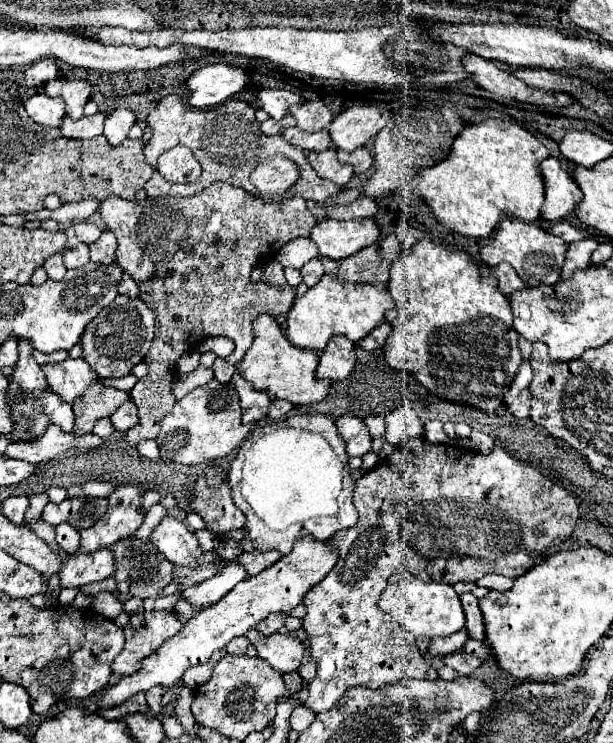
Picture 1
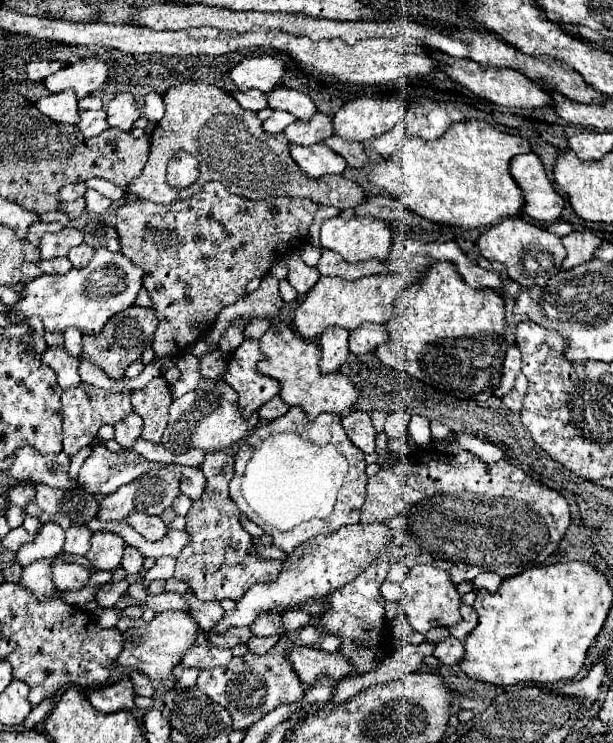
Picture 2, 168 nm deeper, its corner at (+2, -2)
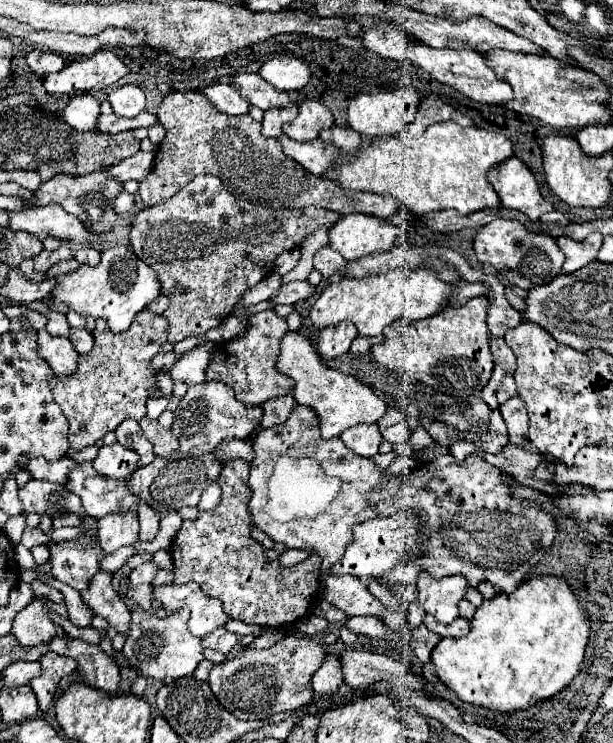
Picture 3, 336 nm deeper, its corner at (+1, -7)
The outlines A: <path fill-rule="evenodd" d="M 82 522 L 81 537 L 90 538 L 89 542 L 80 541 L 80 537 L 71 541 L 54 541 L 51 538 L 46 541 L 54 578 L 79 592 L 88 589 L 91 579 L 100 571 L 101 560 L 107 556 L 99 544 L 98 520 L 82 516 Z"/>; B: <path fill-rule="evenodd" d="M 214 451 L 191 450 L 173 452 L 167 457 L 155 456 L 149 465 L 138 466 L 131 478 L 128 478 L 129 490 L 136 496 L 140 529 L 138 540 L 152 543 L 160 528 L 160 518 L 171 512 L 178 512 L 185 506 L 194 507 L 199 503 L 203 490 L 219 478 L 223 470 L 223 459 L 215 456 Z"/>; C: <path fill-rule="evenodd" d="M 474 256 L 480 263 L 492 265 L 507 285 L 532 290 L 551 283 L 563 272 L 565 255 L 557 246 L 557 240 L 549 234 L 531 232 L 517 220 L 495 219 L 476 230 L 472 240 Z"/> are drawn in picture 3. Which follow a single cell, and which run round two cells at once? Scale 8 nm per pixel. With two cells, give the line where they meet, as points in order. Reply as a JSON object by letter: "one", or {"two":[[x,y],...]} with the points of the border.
{"A":"one","B":{"two":[[137,497],[147,502],[160,517]]},"C":"one"}

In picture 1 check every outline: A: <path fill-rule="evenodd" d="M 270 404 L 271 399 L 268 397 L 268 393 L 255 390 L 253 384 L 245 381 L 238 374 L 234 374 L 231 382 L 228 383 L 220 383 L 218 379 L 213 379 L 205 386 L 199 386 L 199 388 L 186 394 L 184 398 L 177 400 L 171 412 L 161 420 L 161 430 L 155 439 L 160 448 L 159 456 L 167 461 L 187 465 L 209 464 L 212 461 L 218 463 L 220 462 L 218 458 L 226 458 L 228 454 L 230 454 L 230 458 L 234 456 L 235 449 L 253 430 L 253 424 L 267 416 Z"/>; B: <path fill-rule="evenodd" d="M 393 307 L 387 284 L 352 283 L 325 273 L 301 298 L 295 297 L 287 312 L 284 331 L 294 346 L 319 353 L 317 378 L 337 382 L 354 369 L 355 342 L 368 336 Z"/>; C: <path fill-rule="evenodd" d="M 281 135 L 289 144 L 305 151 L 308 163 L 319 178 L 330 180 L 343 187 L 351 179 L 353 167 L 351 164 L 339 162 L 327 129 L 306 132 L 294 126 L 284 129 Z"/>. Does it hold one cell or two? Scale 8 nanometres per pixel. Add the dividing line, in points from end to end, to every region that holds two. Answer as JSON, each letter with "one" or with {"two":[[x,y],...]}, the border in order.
{"A":{"two":[[231,380],[237,393],[241,419],[244,422],[253,423]]},"B":{"two":[[354,343],[345,335],[337,334],[325,345],[321,353]]},"C":{"two":[[332,147],[321,151],[305,151]]}}

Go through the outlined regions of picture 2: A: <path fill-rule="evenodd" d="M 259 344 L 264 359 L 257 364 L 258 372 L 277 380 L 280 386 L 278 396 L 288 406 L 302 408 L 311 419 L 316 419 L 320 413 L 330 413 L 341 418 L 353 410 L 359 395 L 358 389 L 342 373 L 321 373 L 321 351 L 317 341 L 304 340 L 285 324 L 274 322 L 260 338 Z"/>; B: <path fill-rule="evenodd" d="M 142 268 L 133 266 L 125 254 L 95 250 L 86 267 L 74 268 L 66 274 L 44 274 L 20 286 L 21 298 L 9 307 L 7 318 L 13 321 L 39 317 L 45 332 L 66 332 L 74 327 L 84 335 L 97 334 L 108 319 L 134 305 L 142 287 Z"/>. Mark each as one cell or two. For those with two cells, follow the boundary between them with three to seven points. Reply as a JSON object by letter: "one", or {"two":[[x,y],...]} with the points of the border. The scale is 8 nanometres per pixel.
{"A":"one","B":"one"}

